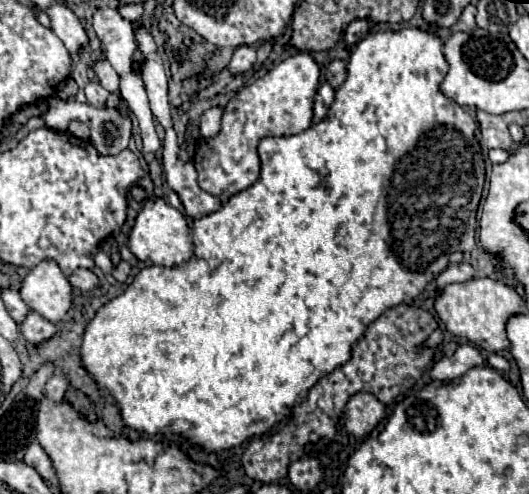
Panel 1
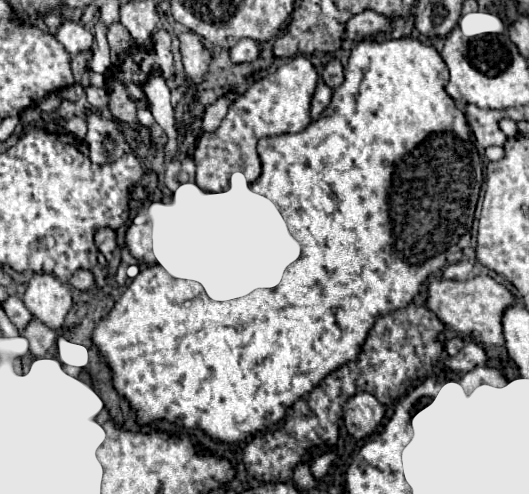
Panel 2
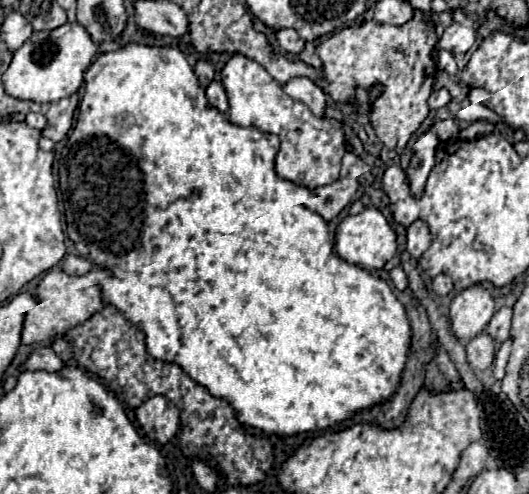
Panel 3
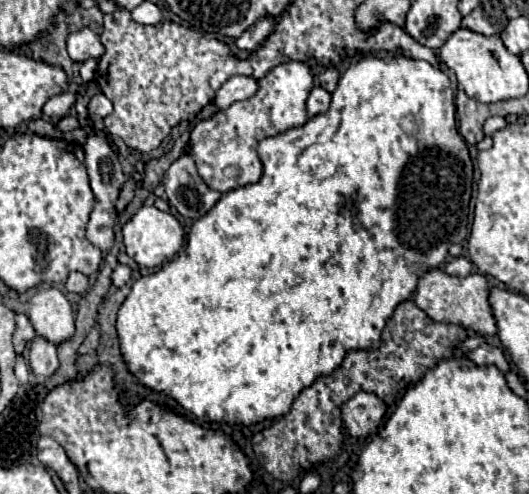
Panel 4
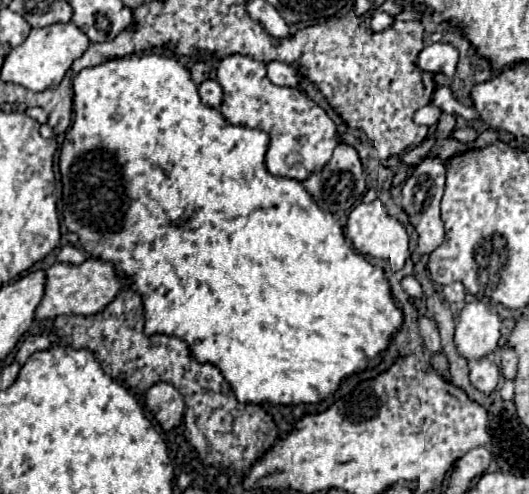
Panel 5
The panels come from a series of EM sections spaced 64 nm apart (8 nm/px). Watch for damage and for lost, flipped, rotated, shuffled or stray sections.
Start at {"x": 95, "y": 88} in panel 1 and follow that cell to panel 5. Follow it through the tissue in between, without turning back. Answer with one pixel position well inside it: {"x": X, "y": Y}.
{"x": 429, "y": 115}

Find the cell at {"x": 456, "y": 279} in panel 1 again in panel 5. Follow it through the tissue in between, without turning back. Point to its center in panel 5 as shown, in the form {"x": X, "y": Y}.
{"x": 69, "y": 255}

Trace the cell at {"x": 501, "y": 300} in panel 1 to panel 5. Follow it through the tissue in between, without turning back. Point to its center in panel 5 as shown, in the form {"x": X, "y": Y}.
{"x": 69, "y": 290}

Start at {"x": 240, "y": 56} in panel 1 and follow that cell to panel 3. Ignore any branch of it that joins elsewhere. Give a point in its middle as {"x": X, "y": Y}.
{"x": 290, "y": 43}

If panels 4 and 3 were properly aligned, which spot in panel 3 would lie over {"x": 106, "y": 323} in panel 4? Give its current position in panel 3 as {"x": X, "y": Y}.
{"x": 415, "y": 327}

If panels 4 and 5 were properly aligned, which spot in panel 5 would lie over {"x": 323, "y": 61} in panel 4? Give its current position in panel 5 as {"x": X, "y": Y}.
{"x": 204, "y": 52}

